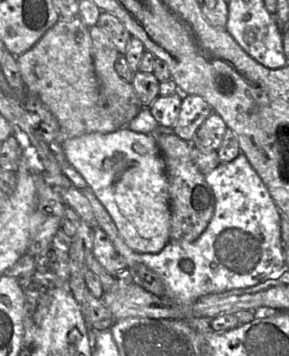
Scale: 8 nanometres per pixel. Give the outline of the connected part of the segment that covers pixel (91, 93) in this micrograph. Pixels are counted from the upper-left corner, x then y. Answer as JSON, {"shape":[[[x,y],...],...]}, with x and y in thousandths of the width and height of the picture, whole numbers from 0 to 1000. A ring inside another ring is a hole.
{"shape":[[[277,45],[246,53],[208,48],[135,112],[87,149],[55,157],[73,219],[104,264],[121,264],[197,331],[221,385],[270,385],[308,374],[384,374],[419,360],[374,320],[356,289],[318,160],[318,112],[308,76]]]}

